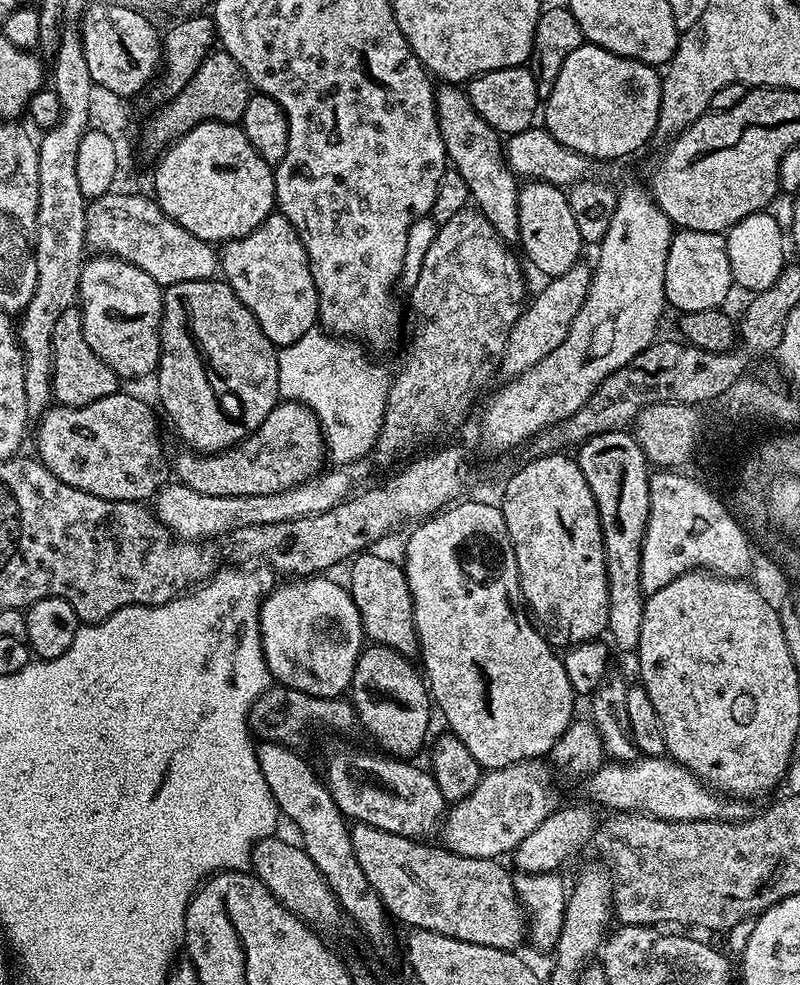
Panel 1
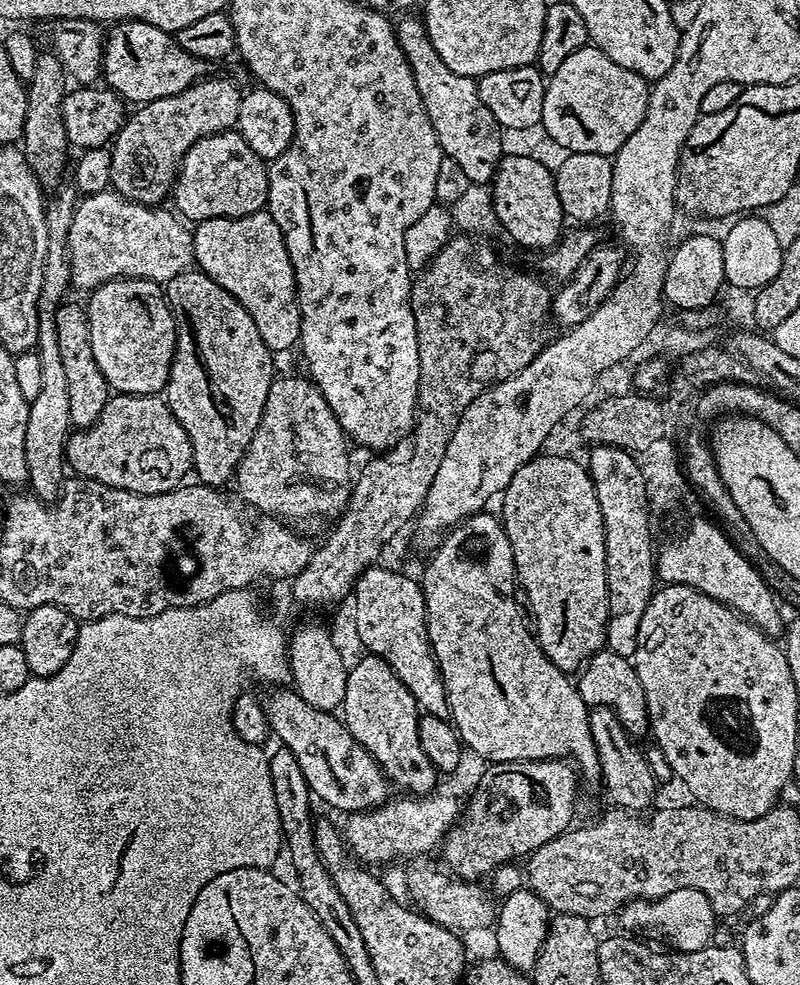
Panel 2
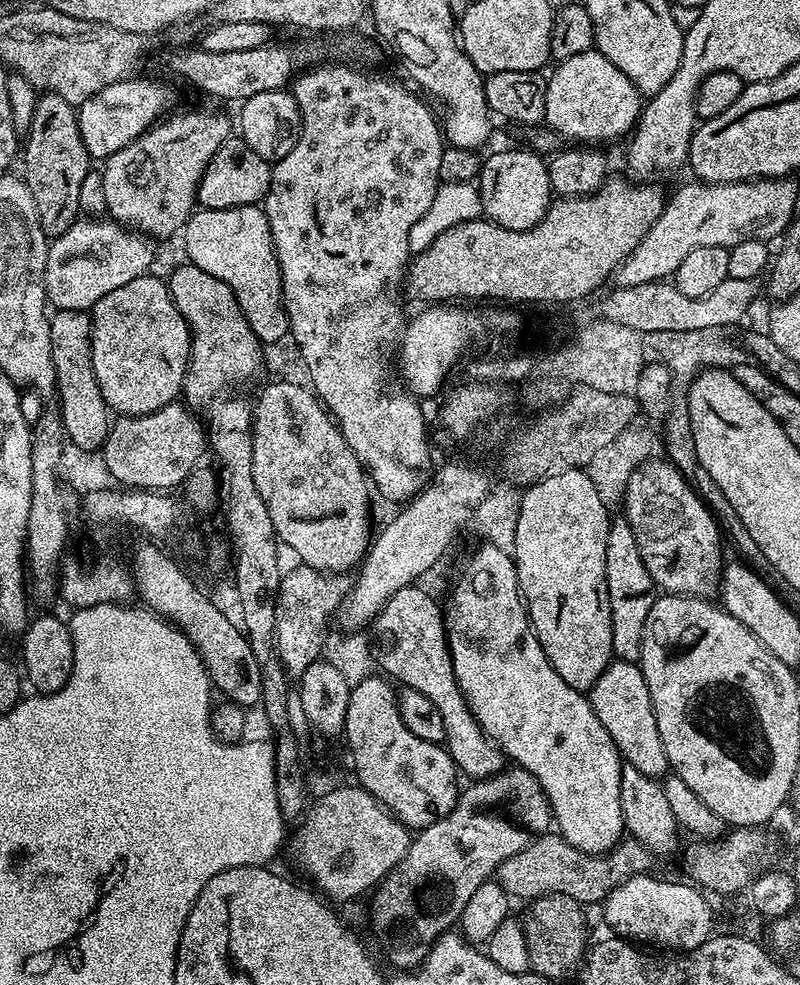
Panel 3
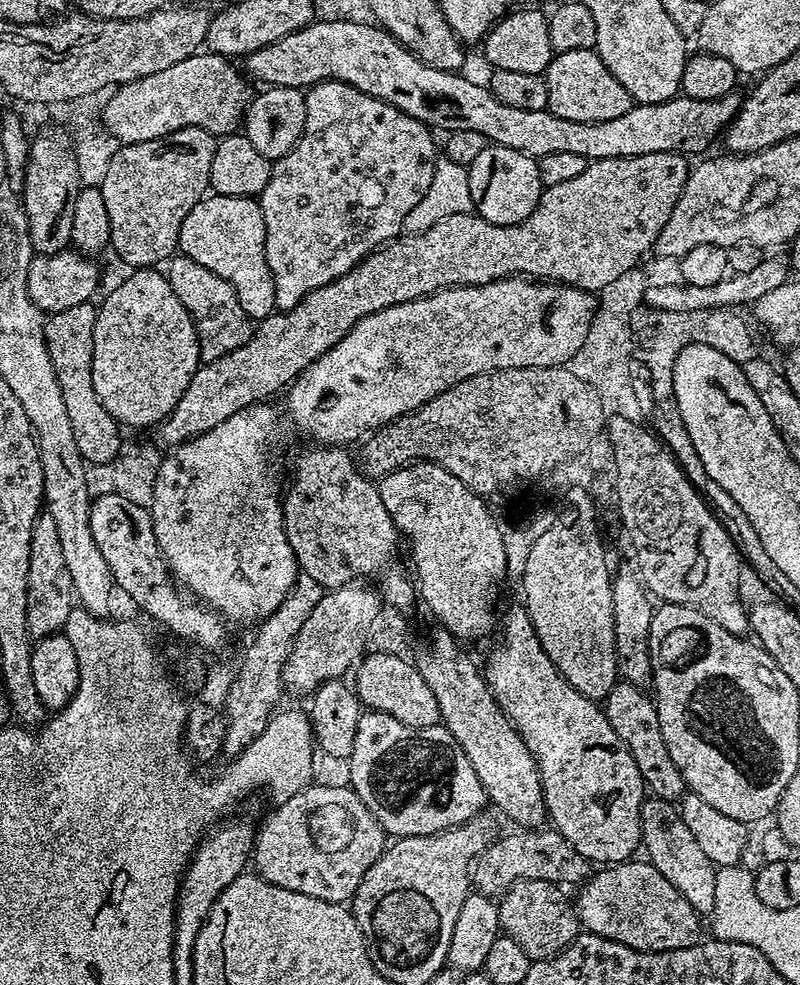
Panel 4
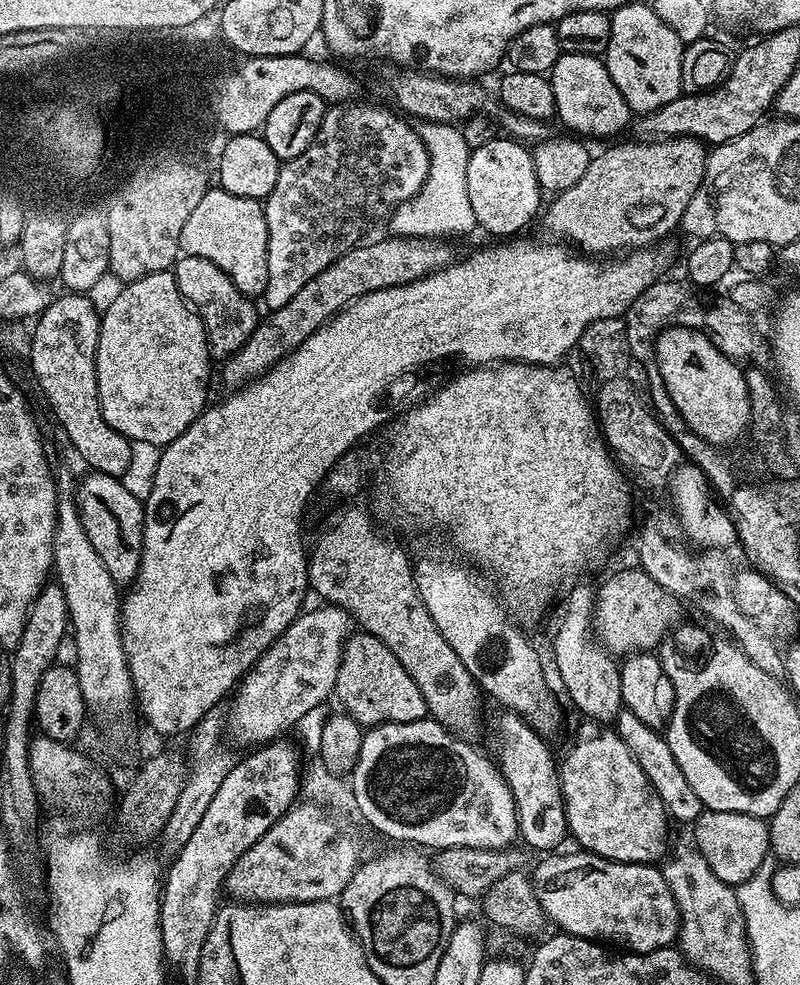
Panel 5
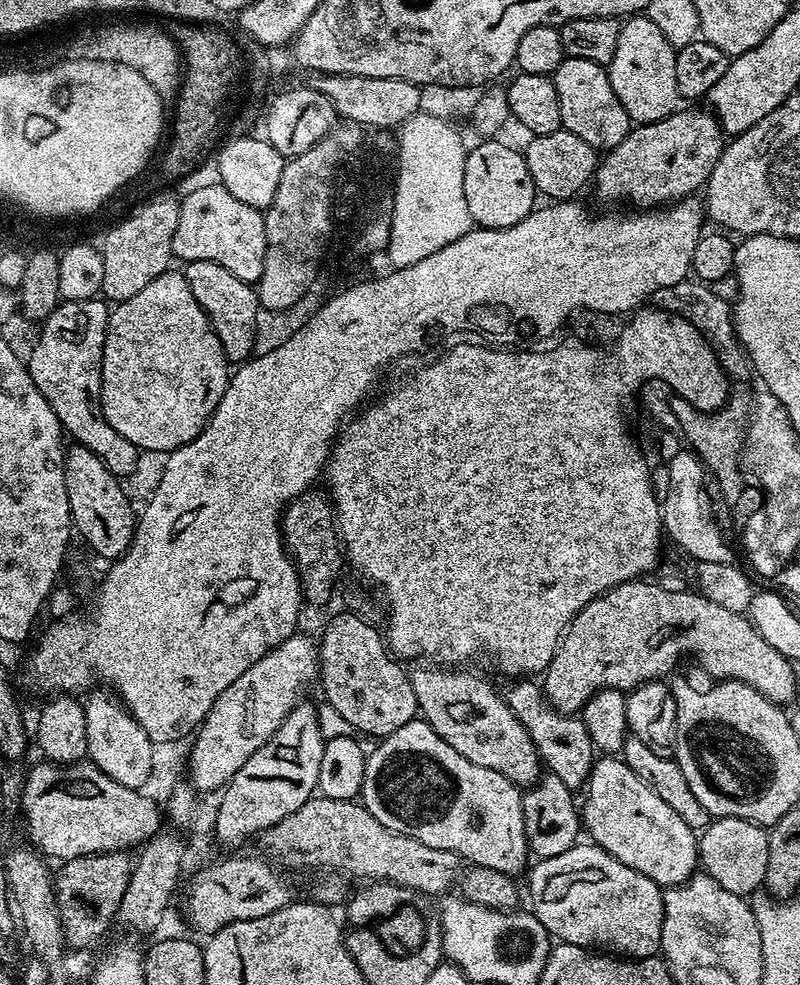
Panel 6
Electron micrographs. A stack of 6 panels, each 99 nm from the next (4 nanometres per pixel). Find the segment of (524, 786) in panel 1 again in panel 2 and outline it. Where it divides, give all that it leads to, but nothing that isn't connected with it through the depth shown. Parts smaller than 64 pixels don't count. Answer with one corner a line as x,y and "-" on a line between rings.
429,794
419,798
404,798
408,800
395,800
389,798
367,812
354,812
347,817
348,820
342,824
342,835
344,842
348,846
349,852
361,865
376,866
372,864
388,864
391,860
400,860
403,856
407,858
420,858
425,854
441,847
444,843
444,835
449,832
453,824
456,823
461,811
461,801
456,801
452,796
436,796

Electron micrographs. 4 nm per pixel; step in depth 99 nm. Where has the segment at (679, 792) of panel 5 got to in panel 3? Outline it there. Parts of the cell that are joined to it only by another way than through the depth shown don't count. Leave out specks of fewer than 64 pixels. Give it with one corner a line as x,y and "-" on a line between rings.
613,659
586,695
594,714
598,714
598,722
606,726
606,734
610,734
624,764
634,766
642,774
653,778
669,775
666,746
662,746
662,734
658,734
658,718
654,718
650,690
639,663

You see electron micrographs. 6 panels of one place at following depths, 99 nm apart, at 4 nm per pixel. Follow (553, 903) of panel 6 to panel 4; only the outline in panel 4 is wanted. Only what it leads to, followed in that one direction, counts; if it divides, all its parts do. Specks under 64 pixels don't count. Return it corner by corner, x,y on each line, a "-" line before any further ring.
633,858
623,864
601,867
593,871
579,888
580,893
574,896
576,915
581,925
595,936
630,946
639,952
682,950
697,943
701,917
694,906
690,906
690,902
686,902
686,898
682,898
682,894
678,894
678,890
674,890
674,886
670,886
670,882
666,882
666,878
662,878
662,874
658,874
656,867
649,864
647,859

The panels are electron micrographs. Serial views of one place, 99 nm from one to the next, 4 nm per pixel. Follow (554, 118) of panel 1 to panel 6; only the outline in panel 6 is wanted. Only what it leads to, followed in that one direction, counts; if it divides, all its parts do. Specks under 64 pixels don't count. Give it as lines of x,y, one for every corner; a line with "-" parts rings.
565,56
564,61
558,66
554,74
556,89
558,90
558,102
562,106
562,128
570,134
578,134
582,142
597,150
607,150
618,146
622,138
630,131
630,121
622,102
618,102
618,94
614,94
614,86
610,86
608,69
598,62
586,62
586,58
574,58

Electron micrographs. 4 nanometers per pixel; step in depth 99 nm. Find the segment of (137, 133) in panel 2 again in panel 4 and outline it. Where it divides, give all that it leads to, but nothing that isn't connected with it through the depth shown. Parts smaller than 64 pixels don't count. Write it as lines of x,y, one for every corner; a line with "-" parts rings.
184,128
154,141
121,146
99,186
102,198
106,198
106,214
110,214
110,248
129,269
151,268
165,263
177,251
182,222
190,210
209,191
212,182
212,163
218,147
215,135
204,129

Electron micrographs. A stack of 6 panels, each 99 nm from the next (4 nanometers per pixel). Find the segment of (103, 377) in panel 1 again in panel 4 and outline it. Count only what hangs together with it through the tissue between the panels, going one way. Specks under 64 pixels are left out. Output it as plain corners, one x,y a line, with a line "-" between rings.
89,302
70,306
66,310
51,313
44,321
46,350
50,354
50,366
54,366
54,378
62,390
62,399
66,405
66,415
70,417
70,426
74,430
74,442
78,442
78,454
89,465
110,463
122,452
120,447
121,425
98,402
94,394
94,322
97,305

